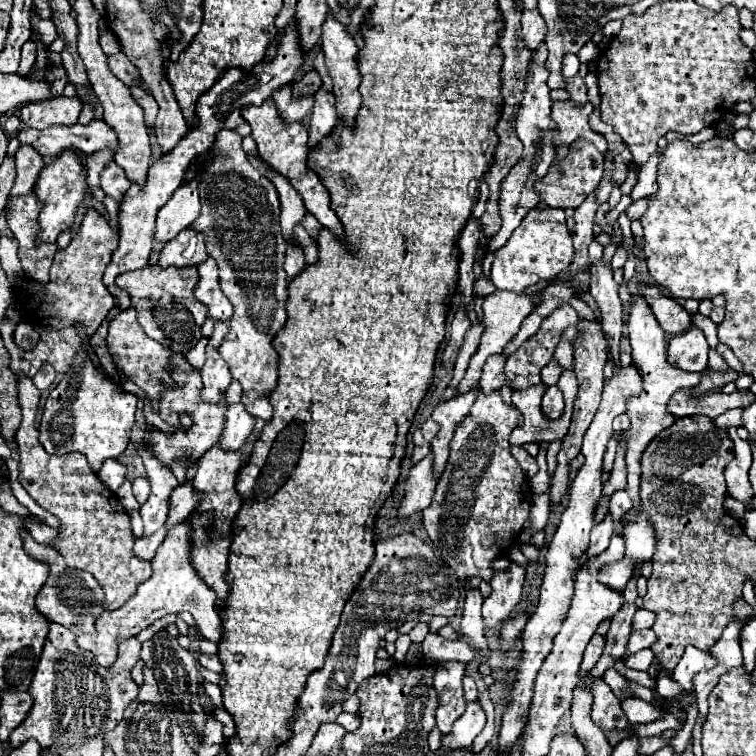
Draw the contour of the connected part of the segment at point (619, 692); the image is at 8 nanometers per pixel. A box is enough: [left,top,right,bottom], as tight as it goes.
[603,669,633,699]

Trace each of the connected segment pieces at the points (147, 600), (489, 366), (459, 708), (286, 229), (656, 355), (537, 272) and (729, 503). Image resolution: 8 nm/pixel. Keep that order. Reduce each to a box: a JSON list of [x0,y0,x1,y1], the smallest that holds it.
[[77,523,223,667],[479,355,507,395],[433,661,467,735],[249,155,305,243],[617,297,703,529],[491,207,573,293],[725,497,745,519]]

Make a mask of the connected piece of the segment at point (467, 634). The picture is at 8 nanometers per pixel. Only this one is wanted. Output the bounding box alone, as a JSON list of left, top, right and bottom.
[461,589,491,675]

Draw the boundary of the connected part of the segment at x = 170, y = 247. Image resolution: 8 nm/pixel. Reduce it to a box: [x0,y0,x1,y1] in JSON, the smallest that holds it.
[159,229,207,267]

